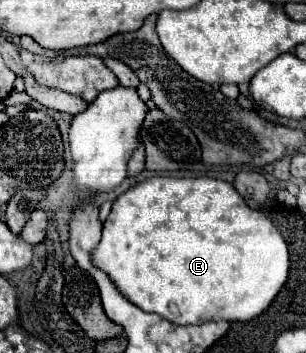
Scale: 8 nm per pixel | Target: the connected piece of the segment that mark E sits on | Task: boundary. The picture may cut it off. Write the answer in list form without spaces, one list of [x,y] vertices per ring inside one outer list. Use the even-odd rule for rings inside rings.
[[[153,176],[147,178],[145,182],[137,184],[137,186],[131,186],[127,192],[123,192],[113,202],[113,210],[107,216],[107,220],[103,222],[101,242],[97,244],[97,248],[93,248],[91,260],[99,270],[103,270],[109,276],[109,280],[115,284],[115,288],[129,302],[133,302],[135,306],[139,306],[145,312],[155,312],[155,314],[167,318],[173,324],[201,324],[201,322],[207,322],[207,320],[227,320],[227,322],[253,320],[271,304],[271,300],[283,288],[283,284],[287,280],[287,272],[289,272],[289,250],[287,250],[287,244],[285,244],[283,236],[273,226],[273,222],[263,212],[251,210],[229,182],[215,180],[215,178],[210,177]]]

